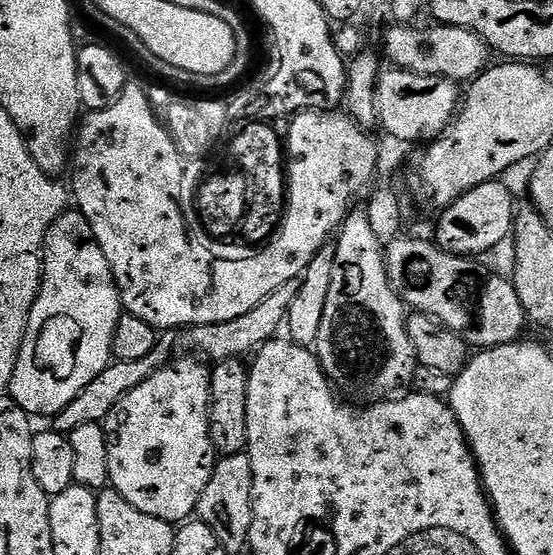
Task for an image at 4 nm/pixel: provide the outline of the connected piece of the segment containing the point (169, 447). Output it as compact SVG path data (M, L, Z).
M175 358L152 373L148 381L136 385L132 393L121 399L104 420L109 486L118 491L128 505L136 505L140 513L160 517L175 525L189 520L197 512L204 485L208 485L216 462L216 452L210 440L210 367L194 359Z

